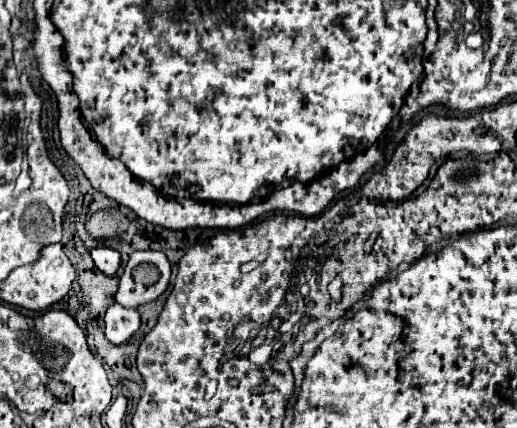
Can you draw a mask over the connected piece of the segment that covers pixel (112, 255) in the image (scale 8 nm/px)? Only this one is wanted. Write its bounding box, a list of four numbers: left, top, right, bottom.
[91,246,121,276]

